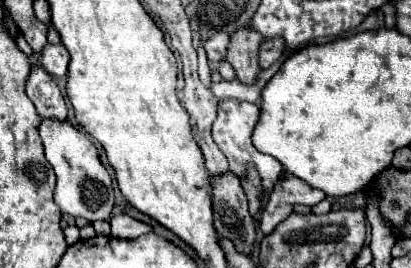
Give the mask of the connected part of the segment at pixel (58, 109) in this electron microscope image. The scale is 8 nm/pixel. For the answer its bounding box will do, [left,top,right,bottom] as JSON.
[25,64,67,120]

